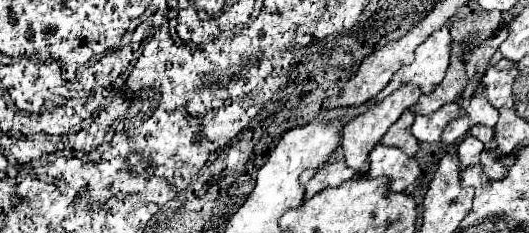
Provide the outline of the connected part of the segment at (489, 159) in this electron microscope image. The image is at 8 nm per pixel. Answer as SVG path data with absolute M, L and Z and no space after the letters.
M482 152L480 154L480 164L482 164L482 168L484 168L484 174L488 176L488 178L504 178L502 174L506 172L506 164L498 158L498 156L494 156L494 154L490 154L490 152Z

